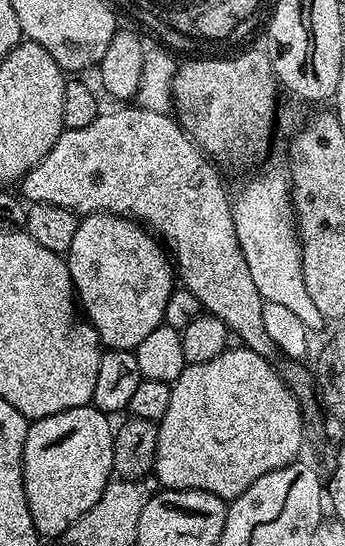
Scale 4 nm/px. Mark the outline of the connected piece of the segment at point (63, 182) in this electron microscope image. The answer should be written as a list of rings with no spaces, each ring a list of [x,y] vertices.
[[[139,105],[117,107],[120,107],[117,111],[105,110],[97,115],[86,129],[65,129],[58,141],[54,141],[54,149],[42,157],[39,165],[24,174],[18,184],[19,194],[29,204],[62,205],[62,209],[75,211],[80,217],[96,211],[109,211],[112,215],[126,215],[143,223],[162,240],[179,282],[198,297],[201,308],[228,326],[229,332],[235,338],[237,335],[243,346],[259,355],[271,356],[274,348],[270,337],[266,337],[266,325],[262,325],[265,301],[258,293],[258,285],[254,285],[254,277],[250,277],[246,257],[242,257],[238,233],[234,229],[230,191],[228,195],[217,164],[189,139],[171,114]]]

